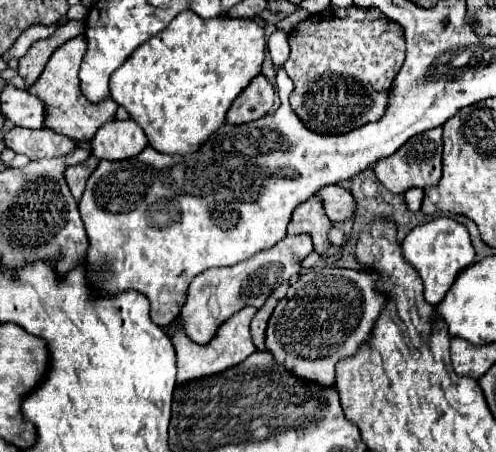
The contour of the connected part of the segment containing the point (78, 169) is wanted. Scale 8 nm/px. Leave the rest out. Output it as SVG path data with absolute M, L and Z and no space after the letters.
M94 155L88 157L88 161L76 165L76 167L68 167L68 173L66 173L66 181L68 181L68 187L74 195L76 201L80 201L82 193L84 193L84 187L86 187L86 181L88 177L94 173L94 169L98 167L100 161L96 161Z

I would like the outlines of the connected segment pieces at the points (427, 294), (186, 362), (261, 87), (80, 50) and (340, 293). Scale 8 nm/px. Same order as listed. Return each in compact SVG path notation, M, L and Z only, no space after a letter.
M440 217L414 227L402 241L402 251L406 261L420 273L424 281L424 299L430 305L438 305L452 287L456 275L474 263L474 247L466 227L448 217Z
M254 307L240 309L236 315L232 315L232 319L228 319L228 323L224 323L224 327L216 333L216 339L212 339L212 343L208 343L208 347L196 347L196 343L188 343L188 339L184 339L184 335L180 335L180 331L174 333L172 343L176 349L176 357L178 357L176 383L186 383L188 379L200 379L204 375L214 375L214 371L224 371L228 367L234 367L236 363L242 363L252 351L256 351L252 337L250 337L250 321L252 321L254 313L256 313Z
M258 75L250 83L250 87L236 97L232 107L228 109L226 121L230 125L256 121L256 119L264 117L270 111L272 101L274 101L274 87L272 87L272 83L266 77Z
M76 37L70 39L68 43L64 43L58 51L54 51L54 55L50 57L48 65L44 67L40 79L28 87L28 91L32 95L36 95L46 109L46 117L44 117L44 127L52 129L60 135L70 137L76 143L84 143L84 141L92 141L96 131L114 119L116 115L116 101L106 99L104 103L92 105L84 99L84 95L80 95L80 81L76 79L76 71L80 69L80 59L84 57L84 37Z
M312 267L308 273L300 275L300 279L288 289L288 295L276 305L268 331L266 331L266 347L292 371L302 379L310 379L320 383L322 387L332 387L334 367L336 361L344 355L354 355L356 347L368 339L372 333L372 323L378 319L380 311L384 309L384 295L376 291L378 275L372 271L354 271L354 269L340 269L340 267Z

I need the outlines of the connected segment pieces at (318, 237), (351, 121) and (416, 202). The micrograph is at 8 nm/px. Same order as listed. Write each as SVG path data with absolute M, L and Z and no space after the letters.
M310 197L306 203L296 207L292 213L292 219L288 223L288 235L308 235L314 243L316 253L324 253L328 243L328 231L332 229L332 221L324 215L324 209L320 207L320 199Z
M336 9L310 15L288 37L290 57L284 63L294 81L290 105L316 133L344 133L380 119L388 107L388 93L406 57L404 29L378 9Z
M420 187L408 189L404 193L404 199L406 199L406 205L408 205L410 211L420 211L420 205L422 205L422 199L424 199L424 191Z

